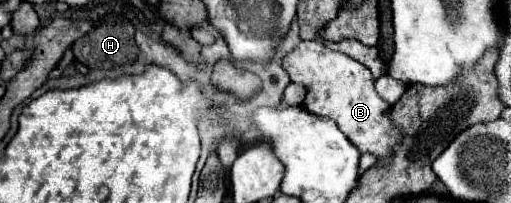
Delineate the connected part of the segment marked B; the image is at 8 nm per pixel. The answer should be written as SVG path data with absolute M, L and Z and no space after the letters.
M300 42L284 60L284 70L290 80L306 88L304 108L316 116L326 116L336 120L340 130L352 140L352 144L364 154L372 152L378 160L386 158L392 146L398 144L400 134L392 126L388 112L390 106L378 96L374 88L374 78L360 62L334 52L320 42Z

